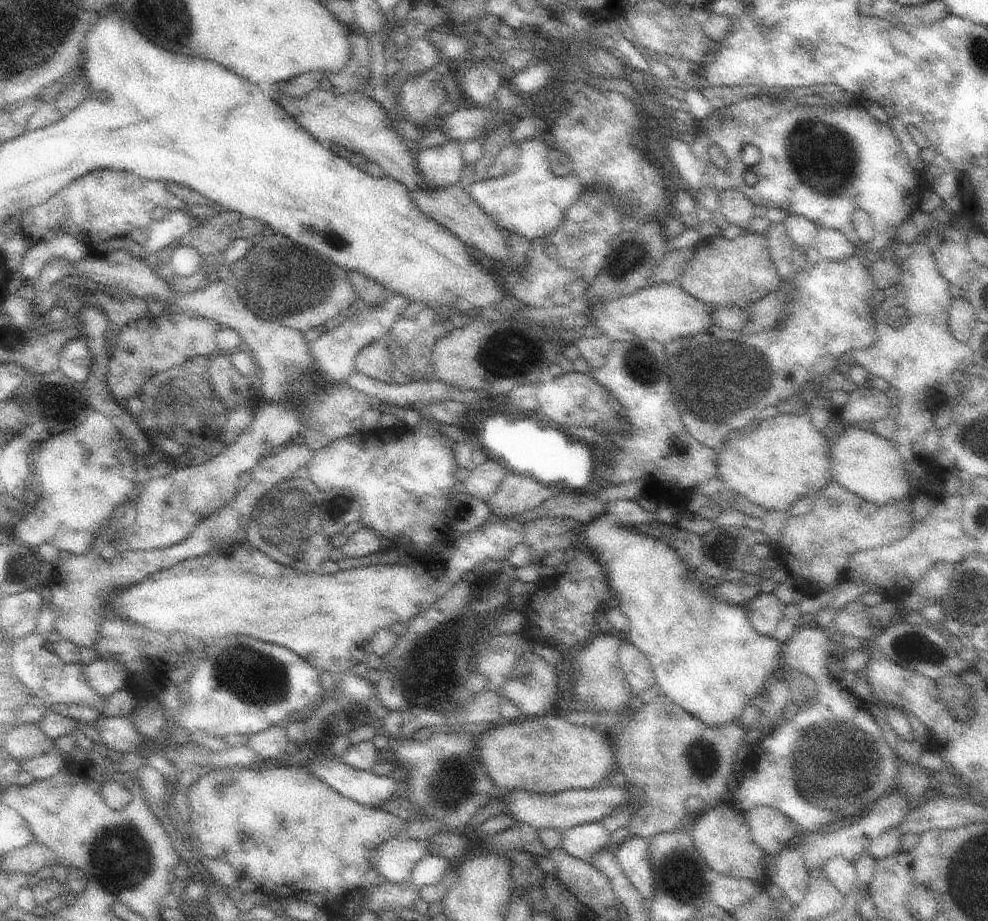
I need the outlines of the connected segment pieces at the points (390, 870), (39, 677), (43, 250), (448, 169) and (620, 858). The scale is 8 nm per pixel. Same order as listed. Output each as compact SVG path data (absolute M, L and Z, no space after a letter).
M391 838L383 842L377 848L377 852L379 852L379 860L375 868L383 874L385 880L391 880L395 884L409 882L411 870L415 868L415 864L429 854L427 842L401 840L401 838Z
M37 632L27 636L25 640L15 640L13 654L11 654L11 668L13 668L15 676L21 680L21 684L27 686L27 690L31 690L33 698L41 698L47 706L85 704L85 706L95 708L101 714L107 706L107 698L95 694L95 690L89 686L87 676L83 674L83 666L81 664L65 664L55 652L45 648L45 642L47 640Z
M59 234L27 248L17 270L21 270L23 280L29 280L29 278L37 278L37 272L41 270L41 266L47 264L51 258L81 262L85 256L87 256L87 248L83 246L81 240L77 240L71 234Z
M447 140L439 146L423 148L417 152L419 174L423 174L425 184L433 188L445 188L445 186L459 184L459 180L469 170L469 166L465 164L463 152L461 152L461 144L463 142Z
M629 836L617 850L615 860L621 866L627 880L633 884L633 888L641 894L645 902L651 902L655 898L653 892L653 866L651 866L651 850L649 842L643 838Z

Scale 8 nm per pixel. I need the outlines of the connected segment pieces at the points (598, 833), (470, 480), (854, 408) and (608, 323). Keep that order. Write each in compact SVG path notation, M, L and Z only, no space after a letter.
M583 824L561 834L561 848L571 858L591 862L591 856L605 848L611 834L603 824Z
M489 456L489 460L485 464L481 464L475 470L471 470L467 474L465 482L461 482L463 484L463 492L489 502L491 496L499 490L501 482L503 482L503 478L507 474L509 474L507 464L503 464L501 460Z
M871 386L855 388L849 394L847 404L841 408L841 418L847 422L867 422L873 426L877 420L889 418L889 410L893 408L893 400L889 392L879 392Z
M659 284L651 288L643 288L633 296L625 296L619 300L609 300L595 304L587 314L593 318L593 326L601 328L607 338L617 340L657 340L669 344L679 338L691 338L699 332L711 330L715 326L709 304L699 302L695 296L687 294L679 284Z

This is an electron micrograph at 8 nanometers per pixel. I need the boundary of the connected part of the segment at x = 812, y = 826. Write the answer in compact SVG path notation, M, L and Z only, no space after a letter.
M799 628L783 646L783 668L785 672L801 672L807 674L815 682L813 702L799 710L793 720L783 720L777 730L769 734L769 738L761 740L747 748L745 762L739 766L739 788L735 790L737 808L741 812L749 812L759 806L767 806L779 810L783 816L791 818L799 824L805 832L817 832L827 826L835 826L847 820L861 818L865 812L871 810L873 804L887 792L897 786L899 774L899 756L887 746L881 736L879 726L875 724L873 716L869 714L867 706L853 696L829 670L827 658L835 652L833 634L825 632L823 628Z

